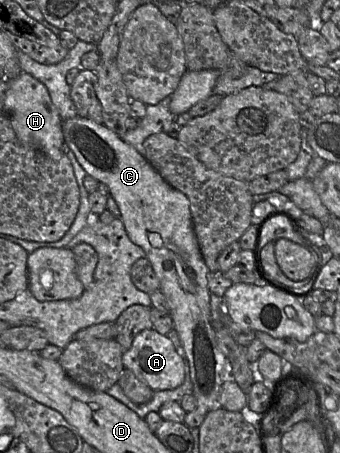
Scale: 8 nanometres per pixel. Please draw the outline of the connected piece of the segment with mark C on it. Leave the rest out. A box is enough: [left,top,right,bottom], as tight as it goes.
[62,116,226,409]

